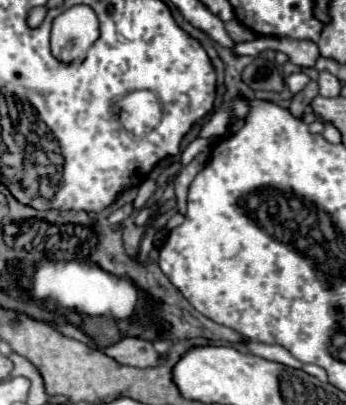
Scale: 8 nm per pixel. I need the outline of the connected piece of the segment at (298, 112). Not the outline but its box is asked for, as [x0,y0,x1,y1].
[289,83,318,119]

